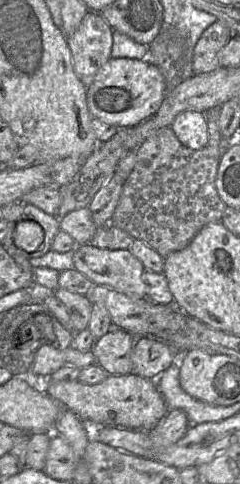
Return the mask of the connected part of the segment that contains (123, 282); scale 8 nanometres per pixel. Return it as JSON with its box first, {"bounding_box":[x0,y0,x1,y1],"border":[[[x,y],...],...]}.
{"bounding_box":[73,243,147,298],"border":[[[92,243],[77,245],[73,261],[74,269],[94,285],[106,286],[133,297],[147,298],[146,285],[142,279],[144,265],[130,249],[102,249]]]}

